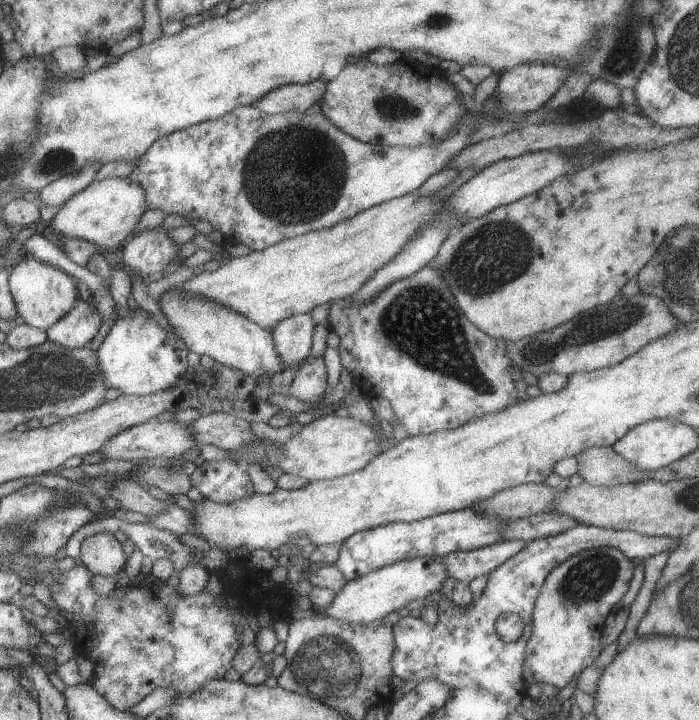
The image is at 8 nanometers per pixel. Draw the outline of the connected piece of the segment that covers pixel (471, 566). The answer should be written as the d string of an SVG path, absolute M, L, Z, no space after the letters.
M522 539L498 542L472 552L460 551L446 555L446 568L450 576L460 582L470 583L478 576L488 576L502 566L508 558L516 556L528 541Z

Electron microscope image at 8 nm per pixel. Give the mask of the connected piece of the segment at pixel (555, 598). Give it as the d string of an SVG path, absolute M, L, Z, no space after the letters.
M594 547L576 553L561 562L548 574L536 598L532 636L527 642L528 666L541 684L552 684L558 690L568 686L580 676L585 667L594 663L604 648L601 634L608 614L628 592L637 562L626 558L623 552L612 547Z

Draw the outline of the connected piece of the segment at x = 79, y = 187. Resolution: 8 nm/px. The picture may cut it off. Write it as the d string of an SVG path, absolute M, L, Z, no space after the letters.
M88 162L80 172L68 174L37 193L48 206L64 206L76 194L80 194L98 180L104 162Z

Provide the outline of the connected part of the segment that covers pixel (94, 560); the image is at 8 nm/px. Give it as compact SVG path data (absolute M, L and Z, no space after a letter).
M103 532L84 541L80 557L94 574L115 576L126 569L129 552L128 544L120 542L116 534Z

